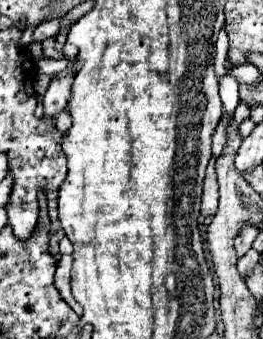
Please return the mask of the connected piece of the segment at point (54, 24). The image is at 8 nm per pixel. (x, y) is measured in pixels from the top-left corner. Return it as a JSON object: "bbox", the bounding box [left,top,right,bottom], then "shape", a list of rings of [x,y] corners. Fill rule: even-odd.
{"bbox":[32,19,62,41],"shape":[[[50,19],[50,21],[40,23],[40,25],[36,27],[36,31],[34,31],[32,39],[34,39],[34,41],[44,41],[44,39],[56,37],[56,35],[58,35],[58,31],[60,31],[60,25],[62,25],[62,21],[60,21],[60,19]]]}

